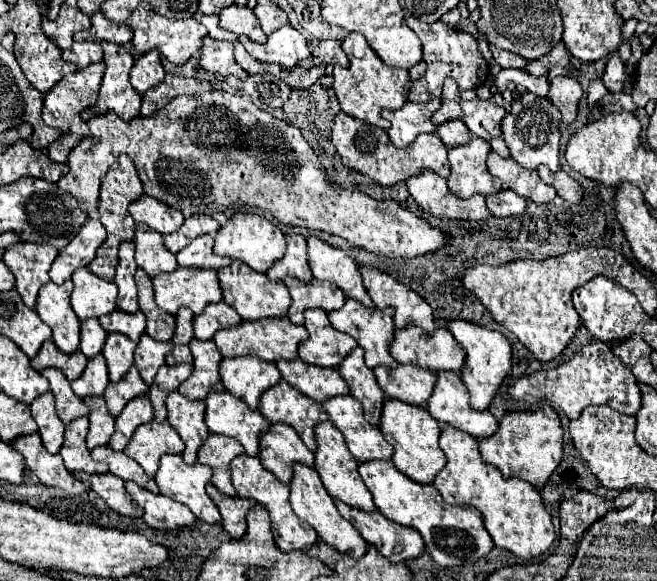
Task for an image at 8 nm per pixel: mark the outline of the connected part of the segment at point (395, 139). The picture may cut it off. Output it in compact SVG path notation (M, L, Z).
M406 102L400 110L396 112L388 112L384 110L384 118L390 120L390 128L388 128L388 136L392 140L392 144L396 148L406 148L408 144L412 144L412 140L422 134L422 132L434 132L436 126L430 122L430 116L436 108L440 108L440 102L436 102L438 106L432 106L432 102L428 104L418 104L418 102Z

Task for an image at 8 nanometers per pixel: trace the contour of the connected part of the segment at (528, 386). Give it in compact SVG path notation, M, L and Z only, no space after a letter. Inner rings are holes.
M592 340L590 344L582 346L582 350L576 352L570 362L564 362L558 368L520 376L514 384L508 386L508 394L514 400L524 402L548 400L554 408L564 410L570 420L578 418L586 406L610 404L620 414L634 414L640 408L640 390L636 378L620 362L620 358L612 354L608 344L600 344L600 340Z

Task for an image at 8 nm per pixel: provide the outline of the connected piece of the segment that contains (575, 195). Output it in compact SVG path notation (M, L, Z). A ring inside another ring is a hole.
M540 166L538 174L544 182L554 186L558 196L562 196L564 200L568 200L568 202L580 202L582 200L584 188L572 176L568 176L564 170L552 172L552 170L548 170L548 166Z

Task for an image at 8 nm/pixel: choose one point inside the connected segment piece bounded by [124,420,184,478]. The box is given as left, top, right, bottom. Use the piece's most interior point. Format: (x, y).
(151, 440)

